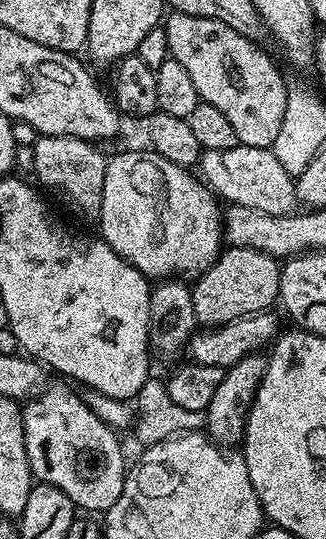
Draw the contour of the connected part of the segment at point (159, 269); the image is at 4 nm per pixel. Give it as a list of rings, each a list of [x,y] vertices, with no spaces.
[[[151,149],[124,151],[108,159],[99,238],[149,281],[199,276],[225,246],[221,200],[192,174],[189,168],[174,165]]]

